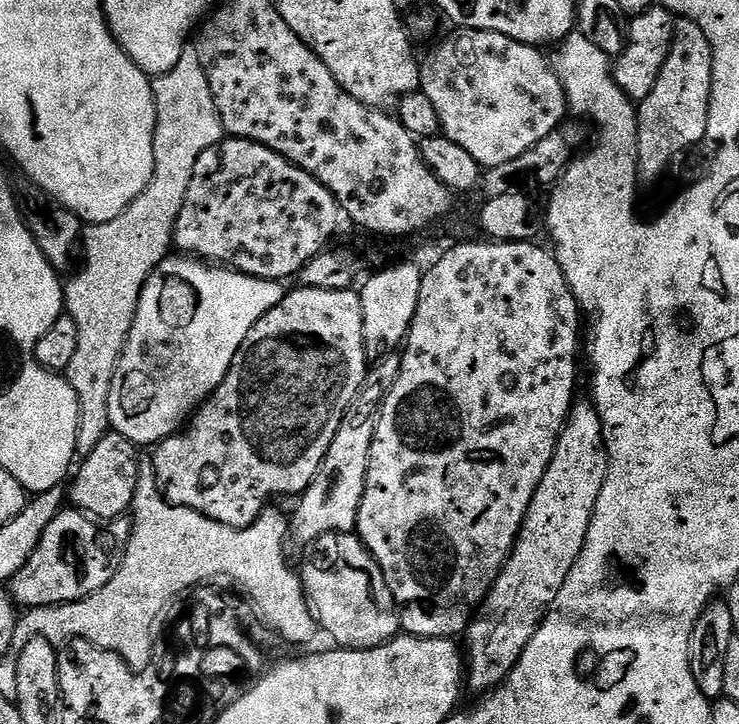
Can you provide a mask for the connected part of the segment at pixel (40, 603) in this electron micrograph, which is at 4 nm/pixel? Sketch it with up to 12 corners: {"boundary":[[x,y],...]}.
{"boundary":[[65,507],[10,581],[21,609],[106,586],[132,521]]}

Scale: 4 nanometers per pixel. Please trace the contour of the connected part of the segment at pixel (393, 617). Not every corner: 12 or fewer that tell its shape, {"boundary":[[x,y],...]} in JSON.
{"boundary":[[355,534],[327,541],[304,593],[333,645],[395,640],[400,614]]}

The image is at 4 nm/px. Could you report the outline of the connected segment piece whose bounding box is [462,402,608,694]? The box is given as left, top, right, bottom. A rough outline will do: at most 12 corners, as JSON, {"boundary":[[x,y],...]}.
{"boundary":[[573,403],[516,544],[463,633],[466,684],[500,687],[586,542],[608,473]]}

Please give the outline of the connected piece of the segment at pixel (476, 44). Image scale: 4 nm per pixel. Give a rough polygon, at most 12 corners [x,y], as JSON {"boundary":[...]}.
{"boundary":[[452,30],[419,91],[481,169],[565,123],[551,59]]}

